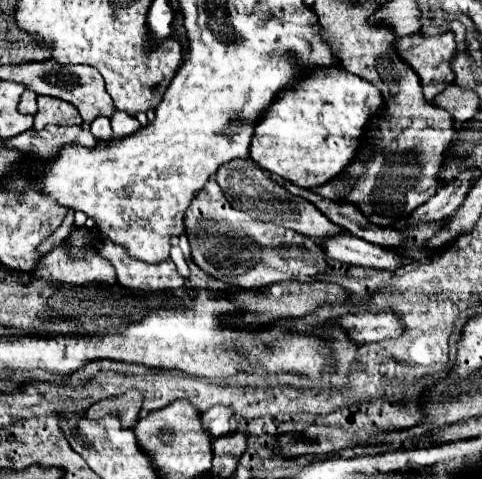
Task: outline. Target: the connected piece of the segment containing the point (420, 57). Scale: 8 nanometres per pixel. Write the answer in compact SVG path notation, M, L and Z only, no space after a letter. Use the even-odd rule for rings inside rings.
M450 31L430 39L422 37L420 33L400 37L396 39L396 51L398 57L414 69L422 85L426 85L424 79L430 79L428 85L436 85L436 95L444 91L448 83L452 83L454 73L448 69L448 61L452 59L456 47Z

